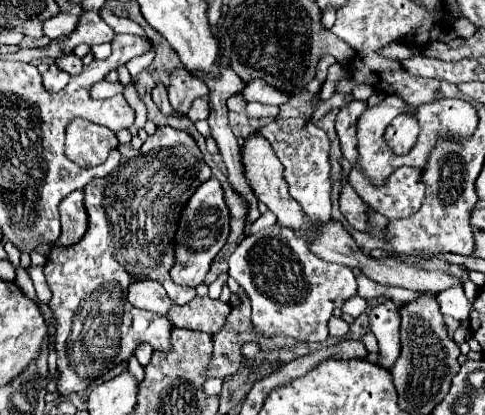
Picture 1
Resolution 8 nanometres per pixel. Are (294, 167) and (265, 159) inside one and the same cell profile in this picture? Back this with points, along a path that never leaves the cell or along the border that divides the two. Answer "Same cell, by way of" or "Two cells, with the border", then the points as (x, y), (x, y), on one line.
Two cells, with the border (257, 131), (263, 137), (268, 138), (273, 151), (275, 151), (279, 161), (283, 164), (284, 178), (287, 181), (289, 195), (301, 206)

